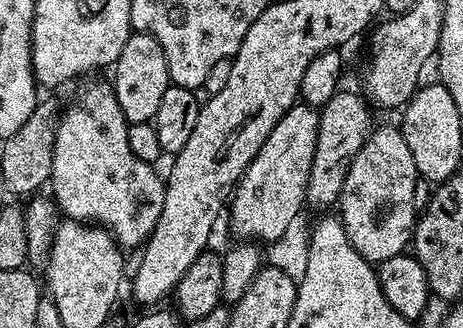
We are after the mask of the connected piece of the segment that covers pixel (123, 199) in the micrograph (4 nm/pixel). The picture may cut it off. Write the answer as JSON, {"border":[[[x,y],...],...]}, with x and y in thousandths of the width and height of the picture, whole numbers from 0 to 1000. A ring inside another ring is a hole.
{"border":[[[233,244],[190,247],[168,277],[166,299],[143,326],[140,348],[130,348],[102,564],[114,573],[112,610],[143,665],[216,686],[248,726],[263,762],[294,762],[311,750],[335,680],[343,680],[356,604],[356,540],[339,530],[324,494],[300,485],[300,473],[287,470],[283,448],[274,448],[281,378],[257,326],[257,302],[248,302],[242,256]]]}

